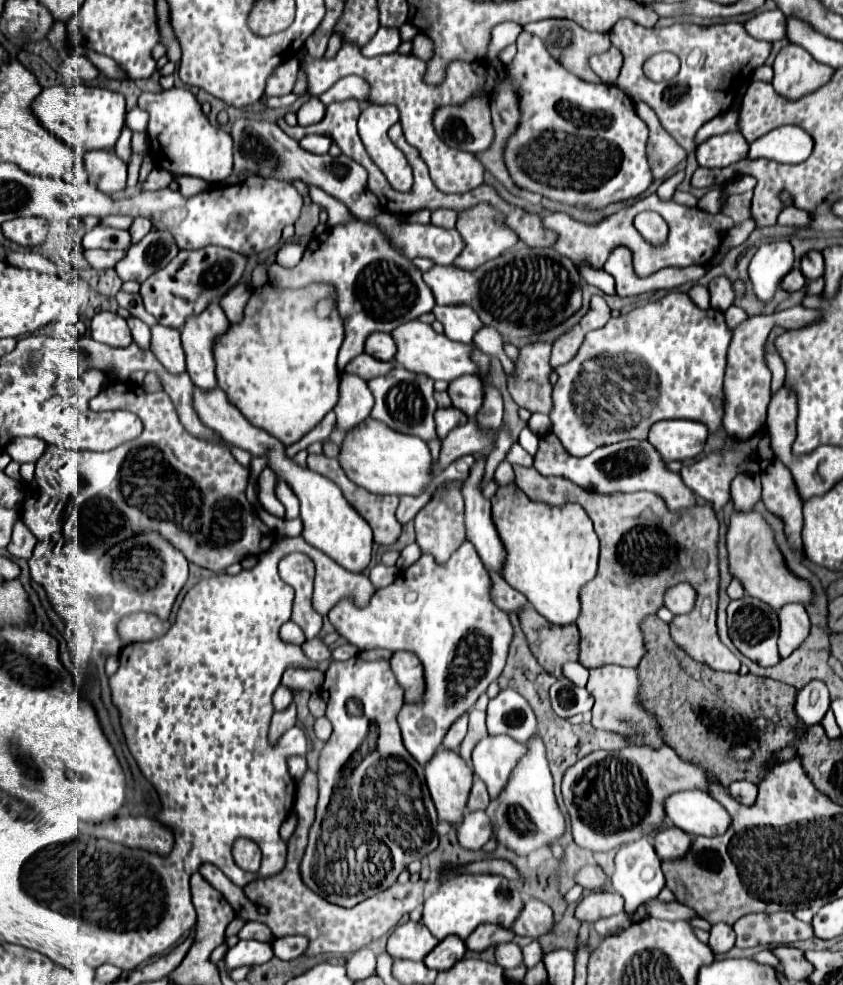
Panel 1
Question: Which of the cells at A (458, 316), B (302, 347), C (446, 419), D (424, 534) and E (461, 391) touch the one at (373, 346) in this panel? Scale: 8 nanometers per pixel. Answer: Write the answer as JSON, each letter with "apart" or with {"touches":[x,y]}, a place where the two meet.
{"A":"apart","B":"apart","C":"apart","D":"apart","E":"apart"}

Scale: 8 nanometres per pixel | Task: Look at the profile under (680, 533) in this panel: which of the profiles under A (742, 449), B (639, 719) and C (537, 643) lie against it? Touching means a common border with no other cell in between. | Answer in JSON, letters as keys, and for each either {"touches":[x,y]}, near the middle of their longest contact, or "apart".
{"A":{"touches":[712,506]},"B":{"touches":[613,664]},"C":{"touches":[579,640]}}

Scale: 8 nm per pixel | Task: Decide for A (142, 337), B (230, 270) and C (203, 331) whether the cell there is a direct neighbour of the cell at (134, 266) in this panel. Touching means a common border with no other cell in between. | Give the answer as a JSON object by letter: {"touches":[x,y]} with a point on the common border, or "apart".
{"A":"apart","B":{"touches":[161,267]},"C":"apart"}

